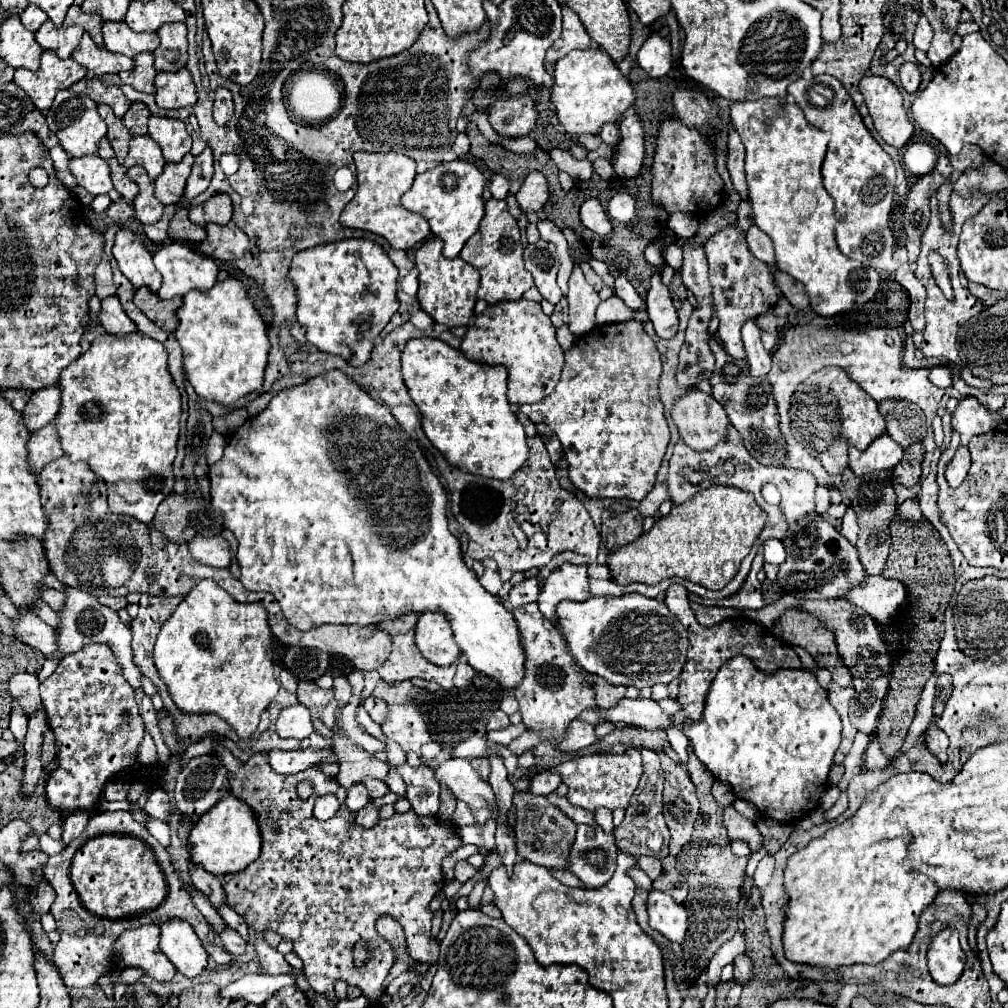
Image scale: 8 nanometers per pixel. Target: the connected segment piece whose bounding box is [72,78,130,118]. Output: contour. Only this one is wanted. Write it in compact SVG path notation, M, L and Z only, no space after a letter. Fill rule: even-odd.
M84 78L84 80L76 82L76 84L72 84L72 90L78 92L78 94L90 96L96 104L100 104L100 102L108 104L118 118L122 118L124 112L126 112L128 106L130 106L128 100L126 100L126 96L122 94L120 86L104 84L104 82L98 80L98 78Z

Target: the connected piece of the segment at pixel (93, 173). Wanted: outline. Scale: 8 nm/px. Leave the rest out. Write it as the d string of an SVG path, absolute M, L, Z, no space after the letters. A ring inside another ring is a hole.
M88 154L70 160L70 170L78 180L78 186L88 190L92 196L106 194L112 190L110 168L108 162L102 160L98 154Z

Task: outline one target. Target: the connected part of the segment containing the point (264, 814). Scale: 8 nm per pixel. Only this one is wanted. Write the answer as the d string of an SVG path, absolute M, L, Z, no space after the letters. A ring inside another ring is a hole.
M220 744L214 746L214 754L218 756L218 760L224 762L224 768L228 770L230 792L252 808L258 820L260 838L262 838L260 856L246 870L236 872L226 878L224 882L226 900L246 920L250 928L258 932L274 930L282 938L288 938L294 942L294 952L304 962L302 972L306 974L310 986L318 994L326 994L330 998L328 1000L330 1006L336 1004L334 984L338 980L346 980L348 984L362 988L364 996L370 1002L376 1002L382 996L382 982L396 960L396 954L390 942L386 942L374 928L374 922L384 914L392 916L394 920L402 924L404 936L406 936L406 950L414 960L436 964L440 942L432 938L432 932L430 932L432 912L428 904L444 886L444 874L442 874L440 862L446 854L450 854L454 848L462 844L458 834L450 836L450 830L446 830L436 818L418 816L412 810L404 814L396 812L388 820L380 818L372 828L362 828L362 826L350 828L350 820L354 820L354 816L352 814L348 816L348 808L342 806L334 818L322 822L322 820L316 820L312 814L314 800L320 794L336 794L340 800L346 800L346 790L338 784L336 778L324 776L322 772L310 770L310 768L292 776L276 774L266 762L266 754L254 754L250 760L242 762L234 758L232 752ZM302 780L312 780L314 784L314 794L306 802L302 802L296 796L296 786ZM360 940L368 944L370 952L374 952L374 958L366 962L360 970L356 970L354 960L352 960L352 946Z

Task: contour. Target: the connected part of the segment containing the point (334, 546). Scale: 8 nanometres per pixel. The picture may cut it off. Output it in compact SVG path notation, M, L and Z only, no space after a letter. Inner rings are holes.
M330 370L326 374L314 376L308 382L300 386L286 388L278 392L266 410L262 410L258 416L248 418L238 430L234 430L228 436L228 444L224 450L224 456L210 466L208 472L210 478L210 496L212 496L212 506L224 514L224 524L228 530L238 540L238 552L236 560L242 568L242 578L240 582L248 590L264 590L270 592L276 602L282 606L284 616L288 618L290 624L294 624L300 630L312 630L324 624L358 624L358 626L368 626L368 624L380 624L384 620L398 618L402 614L422 614L422 612L442 612L448 616L456 644L460 646L462 654L466 656L466 662L480 674L496 680L504 690L514 690L522 684L524 678L524 650L520 646L518 638L518 624L504 608L498 596L492 596L482 588L478 582L476 574L466 568L462 554L460 554L460 542L456 536L450 534L448 530L448 518L446 518L446 492L438 480L438 476L432 472L430 464L422 456L420 446L416 440L408 438L408 434L400 428L400 424L394 420L392 412L388 406L380 404L378 400L370 398L362 388L356 386L348 376L344 376L338 370Z

